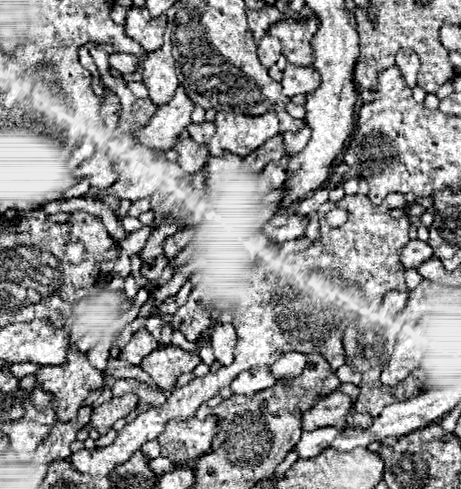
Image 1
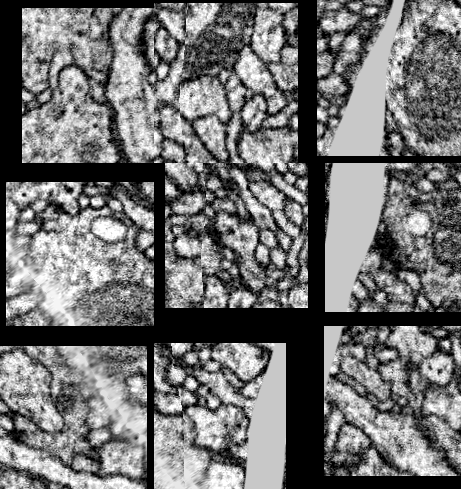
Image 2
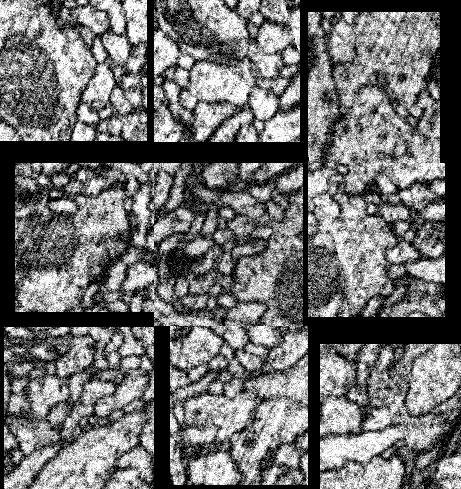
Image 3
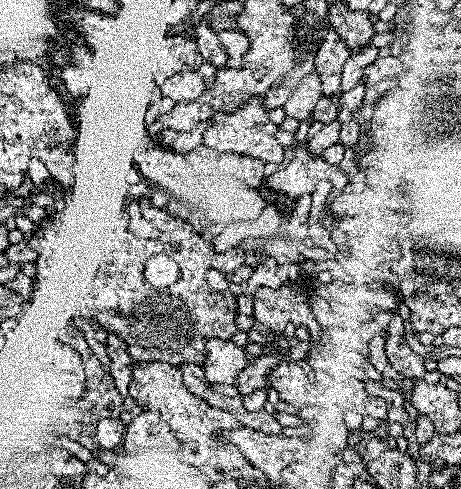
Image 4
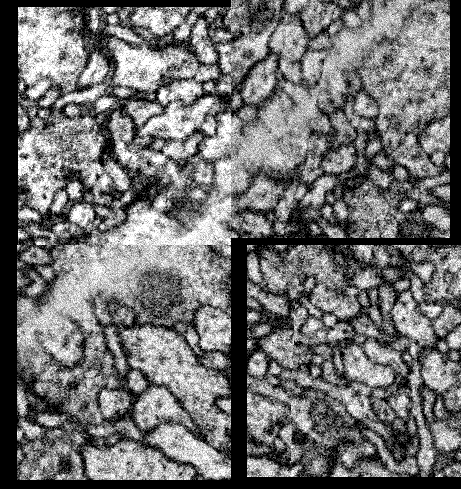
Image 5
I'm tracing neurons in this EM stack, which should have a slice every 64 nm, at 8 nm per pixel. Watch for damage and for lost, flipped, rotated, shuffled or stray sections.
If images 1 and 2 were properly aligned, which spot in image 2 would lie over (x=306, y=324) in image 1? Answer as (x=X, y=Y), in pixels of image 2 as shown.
(x=116, y=352)

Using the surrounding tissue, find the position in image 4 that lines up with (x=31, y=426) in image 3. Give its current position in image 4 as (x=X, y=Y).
(x=446, y=433)

